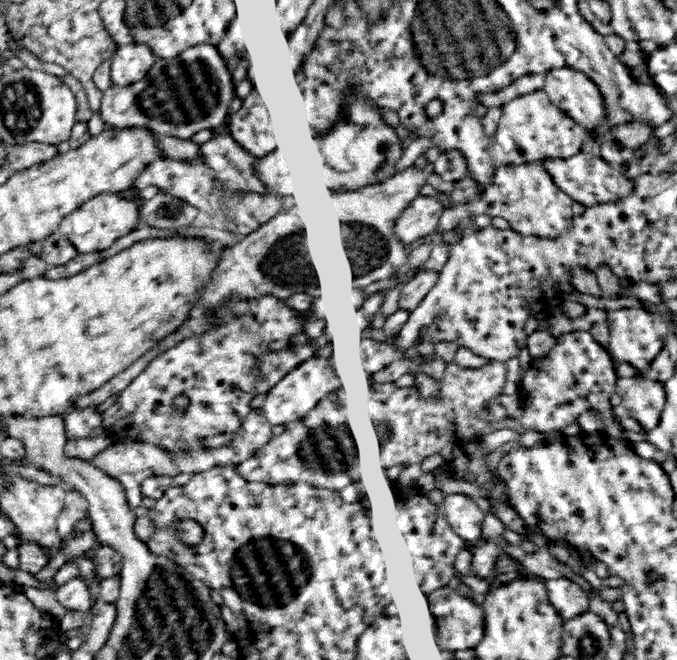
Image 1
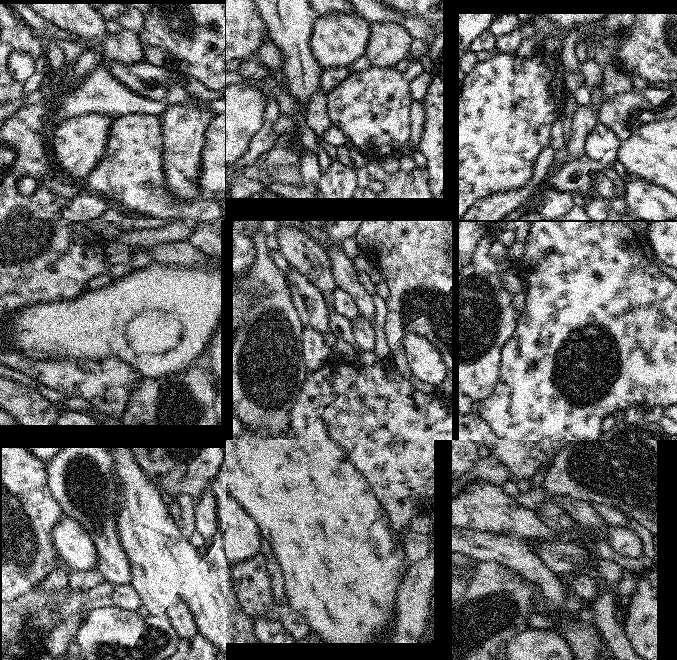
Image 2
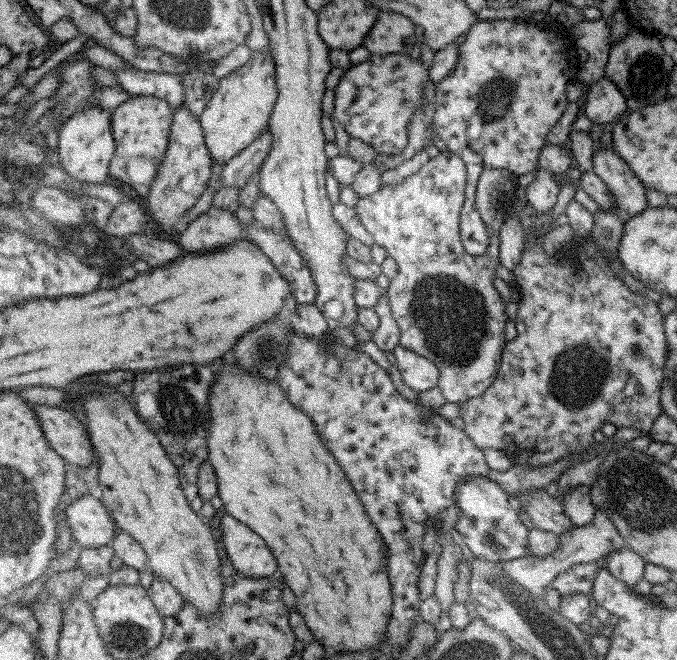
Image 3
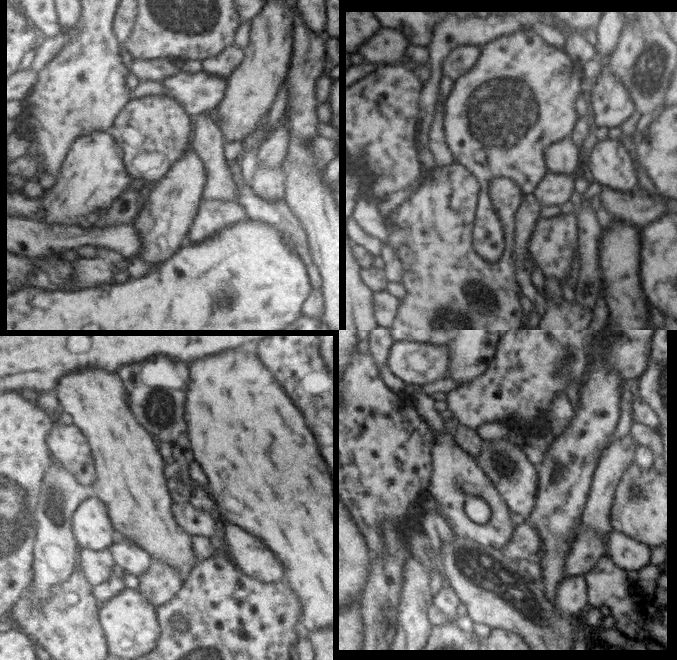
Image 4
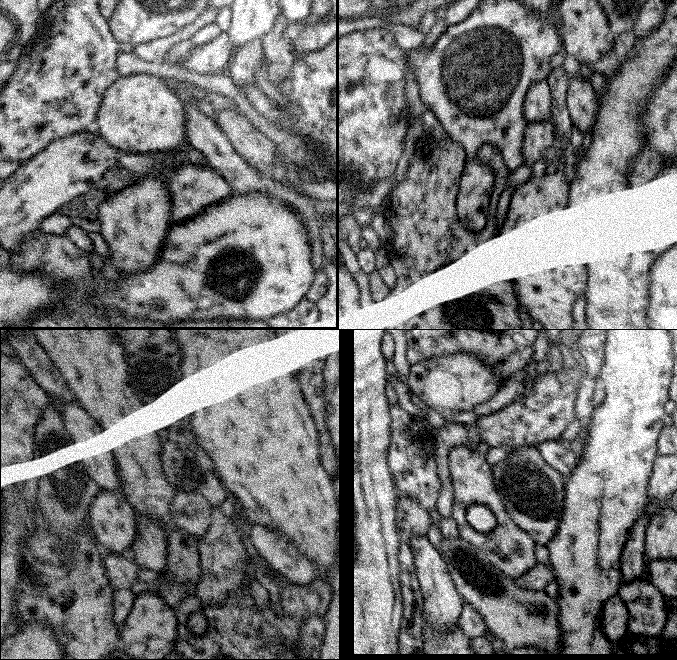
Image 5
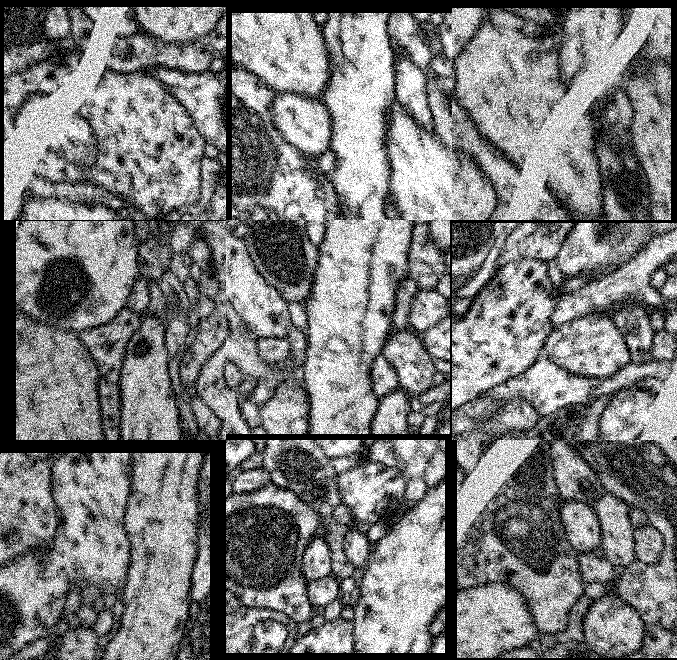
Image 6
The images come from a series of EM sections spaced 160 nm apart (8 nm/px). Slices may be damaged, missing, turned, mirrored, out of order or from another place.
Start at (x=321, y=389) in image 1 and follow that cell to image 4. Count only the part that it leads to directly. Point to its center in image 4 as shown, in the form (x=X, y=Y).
(x=423, y=363)

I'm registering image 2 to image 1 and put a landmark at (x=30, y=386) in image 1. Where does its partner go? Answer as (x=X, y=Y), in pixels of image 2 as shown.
(x=381, y=574)

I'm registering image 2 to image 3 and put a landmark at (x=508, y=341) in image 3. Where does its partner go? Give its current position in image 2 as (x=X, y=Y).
(x=520, y=328)

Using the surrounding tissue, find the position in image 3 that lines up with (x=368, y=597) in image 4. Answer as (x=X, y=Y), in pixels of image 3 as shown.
(x=379, y=608)

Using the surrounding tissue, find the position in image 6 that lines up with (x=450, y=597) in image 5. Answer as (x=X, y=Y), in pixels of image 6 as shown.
(x=447, y=158)

